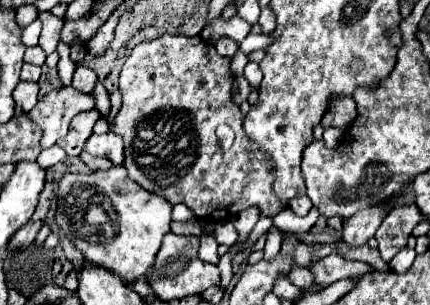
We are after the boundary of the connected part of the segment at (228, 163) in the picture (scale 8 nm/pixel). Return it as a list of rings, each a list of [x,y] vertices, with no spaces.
[[[164,35],[160,39],[140,43],[121,69],[119,90],[122,91],[122,109],[112,127],[112,131],[124,137],[124,167],[128,177],[132,177],[140,187],[162,195],[172,205],[184,203],[198,219],[206,217],[218,221],[224,217],[236,217],[248,207],[258,207],[262,217],[274,217],[286,209],[288,203],[280,201],[272,189],[274,165],[270,157],[262,153],[242,129],[244,115],[232,101],[232,85],[234,75],[230,71],[230,57],[218,55],[216,47],[206,43],[200,35]]]

